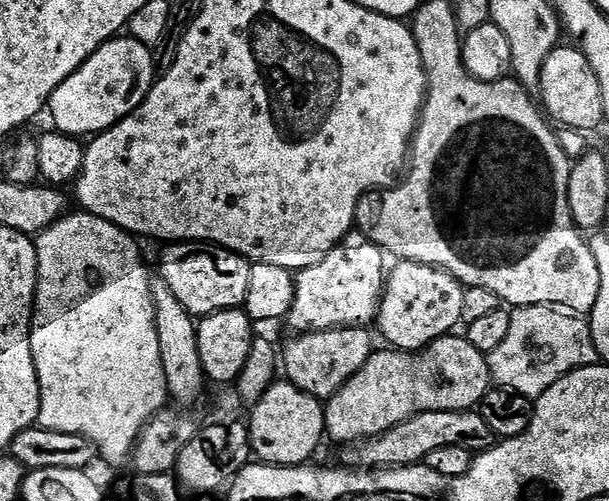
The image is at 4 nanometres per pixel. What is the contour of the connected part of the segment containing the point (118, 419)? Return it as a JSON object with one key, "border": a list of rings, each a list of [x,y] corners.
{"border":[[[78,210],[75,213],[75,216],[73,214],[63,216],[52,226],[48,226],[48,230],[44,230],[36,237],[38,246],[38,293],[34,296],[34,318],[30,325],[32,358],[40,382],[40,414],[36,424],[39,428],[47,428],[60,434],[80,434],[98,447],[99,457],[103,461],[106,459],[110,464],[122,464],[125,460],[127,463],[131,459],[134,441],[146,429],[146,423],[163,411],[168,404],[164,362],[160,354],[160,338],[156,334],[156,314],[154,313],[154,299],[150,289],[152,272],[146,269],[146,264],[142,261],[142,252],[138,249],[139,241],[131,233],[104,218],[92,216],[88,212]]]}

